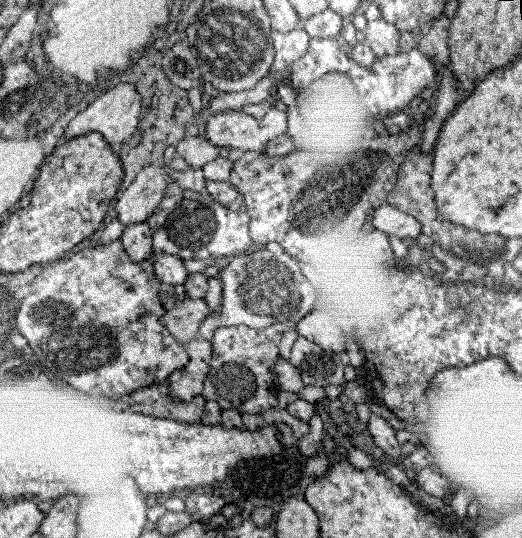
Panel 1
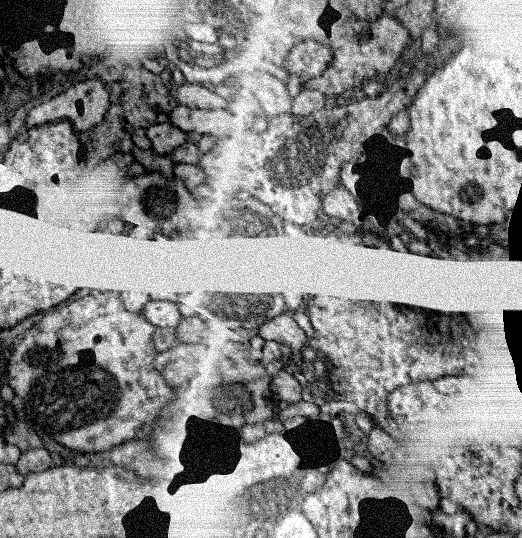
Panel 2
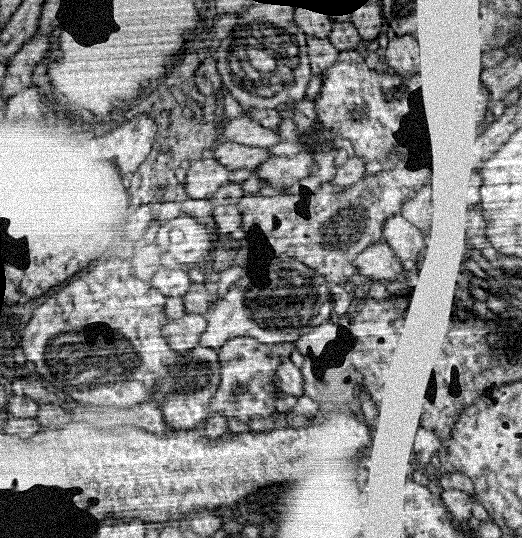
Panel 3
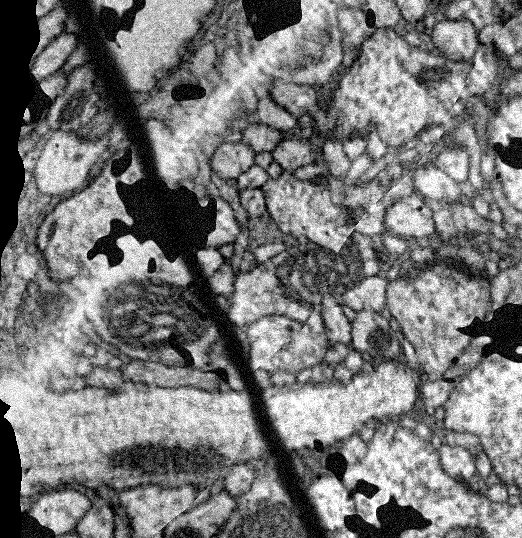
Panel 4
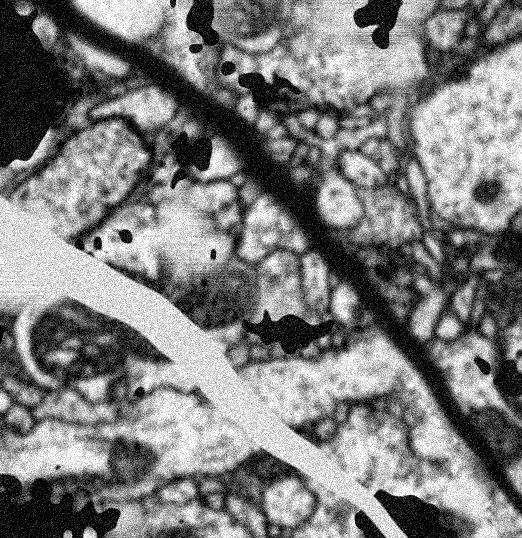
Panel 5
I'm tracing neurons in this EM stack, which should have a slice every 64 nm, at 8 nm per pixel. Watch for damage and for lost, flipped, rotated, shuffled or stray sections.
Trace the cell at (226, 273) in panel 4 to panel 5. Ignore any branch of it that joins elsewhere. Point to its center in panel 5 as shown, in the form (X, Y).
(229, 216)

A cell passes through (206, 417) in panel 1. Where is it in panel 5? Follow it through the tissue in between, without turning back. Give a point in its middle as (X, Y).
(237, 358)

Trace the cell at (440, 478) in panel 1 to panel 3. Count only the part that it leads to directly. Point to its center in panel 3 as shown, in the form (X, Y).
(460, 505)

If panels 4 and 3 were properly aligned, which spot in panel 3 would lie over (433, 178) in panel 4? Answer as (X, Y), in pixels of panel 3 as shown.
(391, 221)

